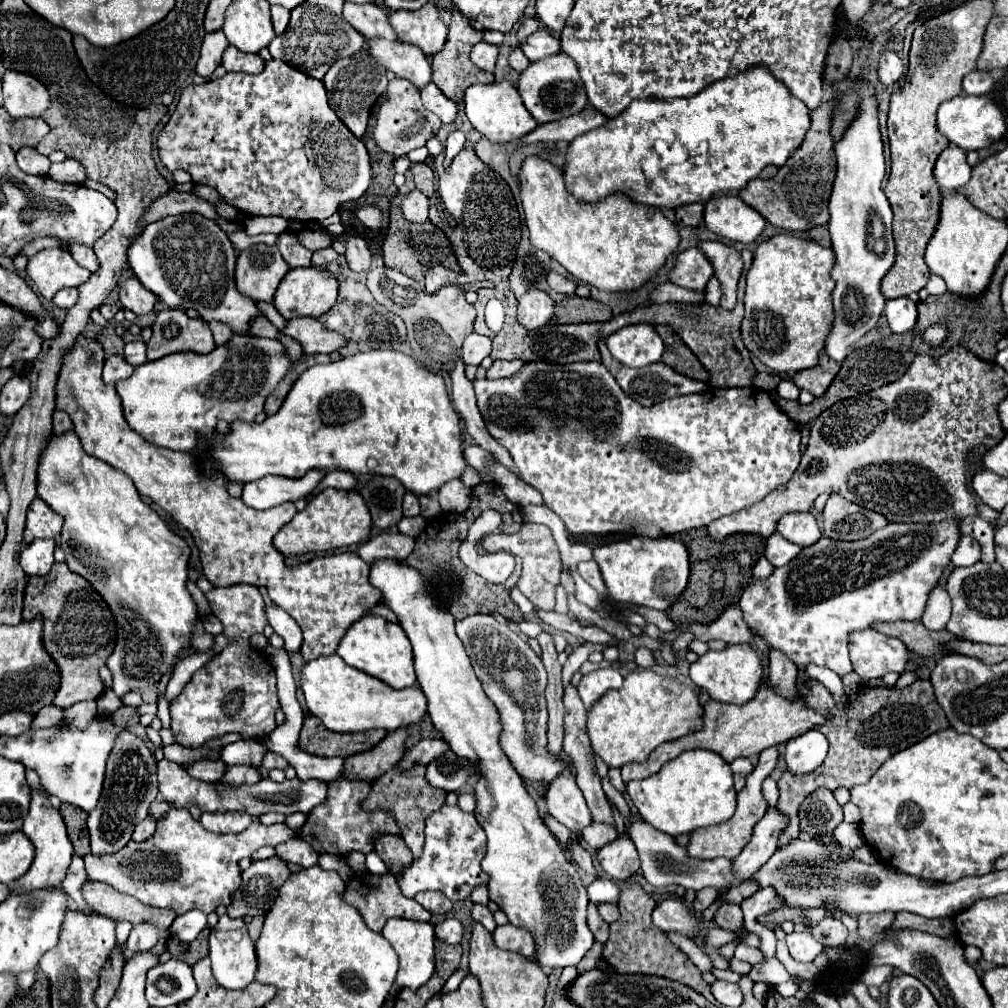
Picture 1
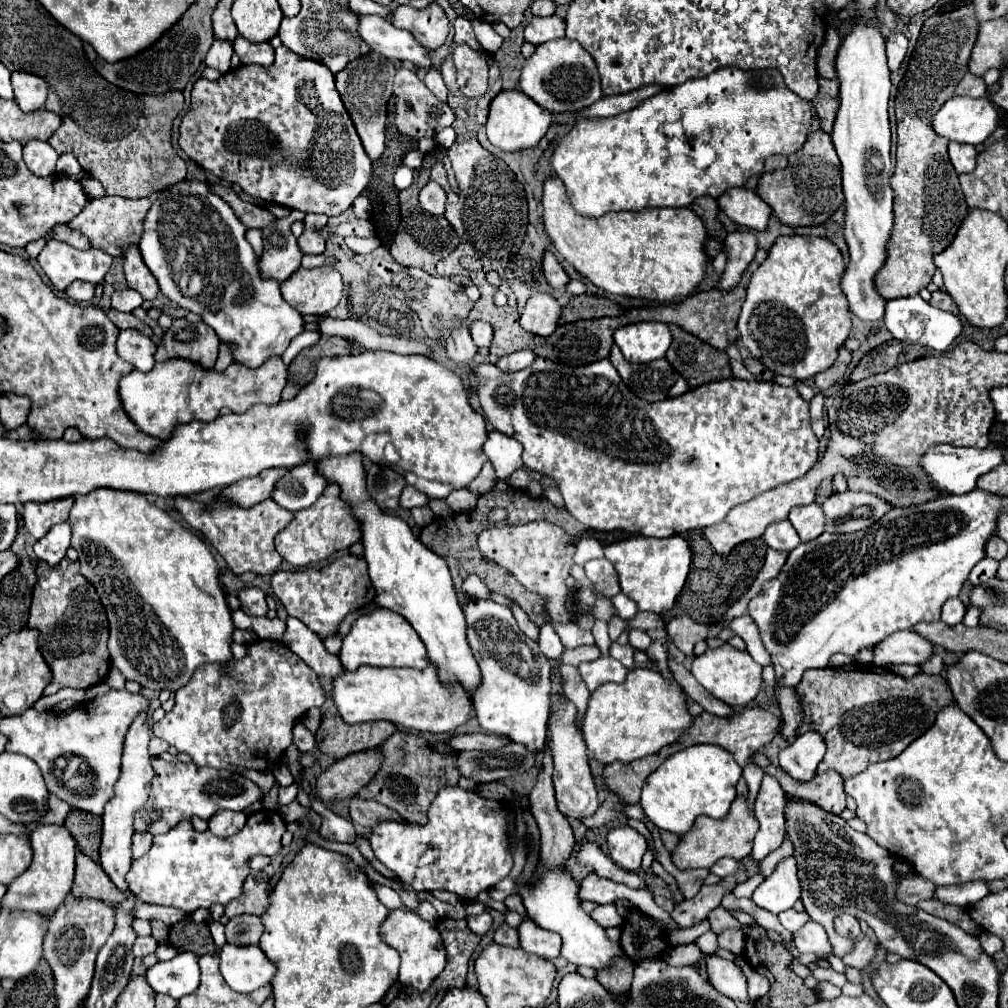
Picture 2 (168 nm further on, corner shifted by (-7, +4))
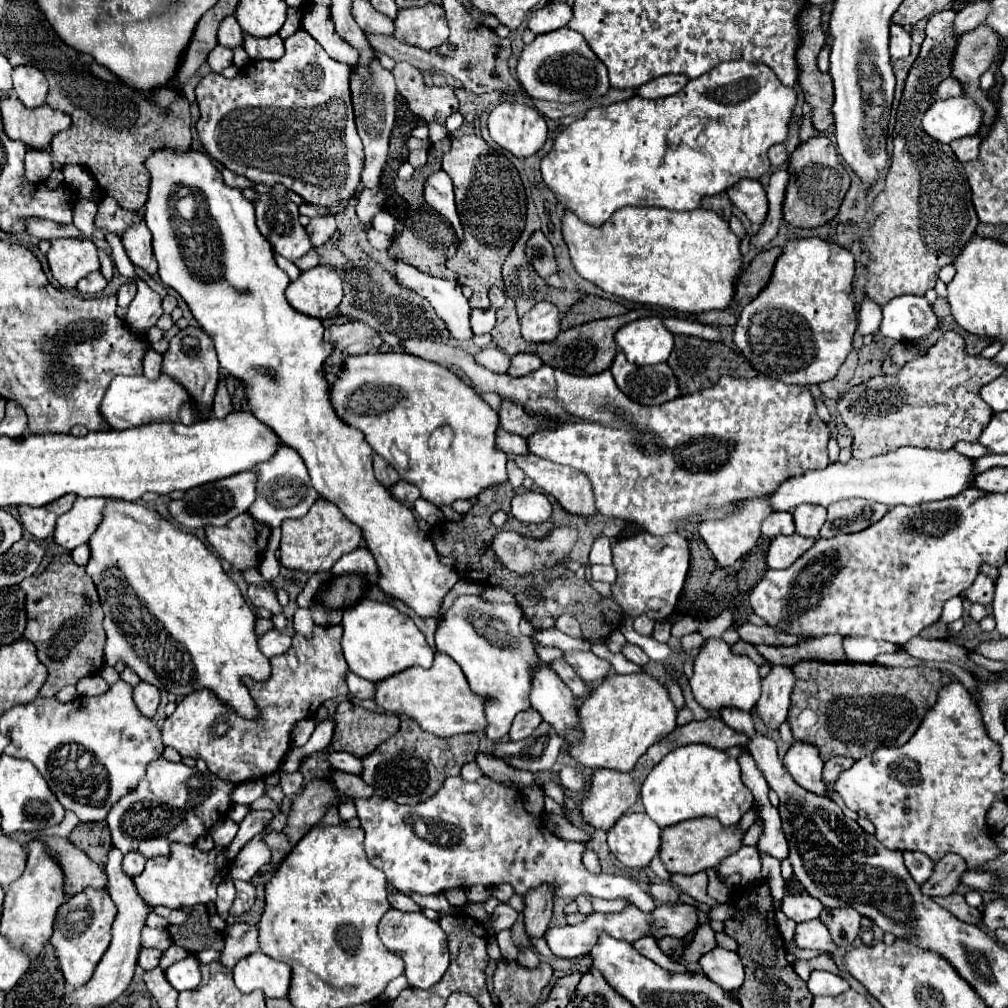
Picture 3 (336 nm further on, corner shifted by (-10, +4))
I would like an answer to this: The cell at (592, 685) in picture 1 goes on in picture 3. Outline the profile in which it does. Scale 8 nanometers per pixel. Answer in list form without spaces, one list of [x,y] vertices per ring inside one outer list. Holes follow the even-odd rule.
[[[584,650],[564,652],[564,660],[578,672],[582,680],[588,680],[588,682],[600,682],[610,672],[610,664],[606,660],[600,660],[590,650],[588,652]]]

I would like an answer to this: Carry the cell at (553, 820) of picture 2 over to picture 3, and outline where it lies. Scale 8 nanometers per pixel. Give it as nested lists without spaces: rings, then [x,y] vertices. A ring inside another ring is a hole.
[[[546,886],[530,890],[526,896],[526,908],[524,908],[524,930],[530,938],[542,938],[548,930],[550,916],[552,916],[552,894],[546,890]]]

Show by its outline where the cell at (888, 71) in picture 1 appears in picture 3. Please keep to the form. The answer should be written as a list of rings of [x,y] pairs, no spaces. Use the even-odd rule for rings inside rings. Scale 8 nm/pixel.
[[[892,24],[890,26],[890,56],[894,60],[902,60],[910,54],[910,34],[898,26],[898,24]]]

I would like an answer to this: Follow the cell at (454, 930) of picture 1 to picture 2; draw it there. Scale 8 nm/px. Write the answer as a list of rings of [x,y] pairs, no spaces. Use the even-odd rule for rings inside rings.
[[[477,914],[477,916],[467,916],[467,926],[475,934],[485,934],[491,928],[491,916],[489,914]]]

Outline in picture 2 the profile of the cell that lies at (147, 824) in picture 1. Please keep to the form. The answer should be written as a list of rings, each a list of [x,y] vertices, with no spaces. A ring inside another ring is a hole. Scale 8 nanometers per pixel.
[[[135,832],[135,836],[133,836],[133,858],[143,856],[151,848],[151,840],[153,840],[153,836],[147,832]]]

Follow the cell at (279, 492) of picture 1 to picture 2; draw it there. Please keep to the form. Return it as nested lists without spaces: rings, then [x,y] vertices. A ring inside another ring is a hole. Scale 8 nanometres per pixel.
[[[275,468],[275,470],[263,470],[263,474],[259,474],[259,478],[251,478],[247,482],[237,482],[235,486],[227,486],[217,500],[233,500],[239,506],[253,506],[257,502],[263,502],[267,498],[271,498],[275,486],[279,484],[279,478],[283,478],[289,470],[283,468]]]

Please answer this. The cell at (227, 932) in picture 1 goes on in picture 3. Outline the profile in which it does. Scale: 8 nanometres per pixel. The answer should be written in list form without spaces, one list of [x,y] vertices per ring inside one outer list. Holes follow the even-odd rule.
[[[260,950],[242,958],[232,972],[234,982],[242,992],[262,990],[266,998],[288,998],[292,968],[284,962],[272,960]]]

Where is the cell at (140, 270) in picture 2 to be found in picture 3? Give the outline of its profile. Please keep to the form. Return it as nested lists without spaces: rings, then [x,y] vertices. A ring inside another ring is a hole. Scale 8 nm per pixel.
[[[144,220],[132,224],[120,236],[120,240],[122,240],[132,264],[144,268],[148,274],[156,274],[156,262],[154,262],[154,254],[152,254],[152,234]]]

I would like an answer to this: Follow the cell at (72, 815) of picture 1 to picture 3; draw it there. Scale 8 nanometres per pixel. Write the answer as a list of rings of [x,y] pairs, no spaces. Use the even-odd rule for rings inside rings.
[[[90,822],[90,824],[78,824],[76,830],[70,834],[70,842],[80,848],[92,862],[98,866],[106,866],[108,852],[112,848],[112,838],[106,822]]]

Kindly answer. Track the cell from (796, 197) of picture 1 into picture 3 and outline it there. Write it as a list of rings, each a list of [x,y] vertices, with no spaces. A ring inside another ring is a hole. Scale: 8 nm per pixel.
[[[816,136],[798,146],[790,156],[788,170],[790,182],[784,200],[784,220],[798,228],[816,228],[830,222],[838,214],[840,204],[850,186],[848,168],[836,154],[836,148],[832,146],[830,138]]]

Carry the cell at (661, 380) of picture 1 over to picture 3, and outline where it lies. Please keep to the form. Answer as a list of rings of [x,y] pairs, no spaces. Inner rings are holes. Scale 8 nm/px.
[[[622,352],[616,354],[610,368],[616,386],[634,402],[644,406],[664,404],[678,396],[678,384],[668,364],[634,366]]]

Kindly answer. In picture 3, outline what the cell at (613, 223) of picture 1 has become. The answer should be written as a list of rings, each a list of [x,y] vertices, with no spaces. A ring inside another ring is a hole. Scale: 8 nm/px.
[[[628,206],[612,214],[604,226],[588,226],[578,216],[566,212],[562,218],[562,232],[568,244],[576,272],[602,288],[604,292],[626,298],[630,302],[670,308],[686,314],[702,314],[710,310],[724,310],[734,298],[736,278],[744,270],[740,254],[740,238],[730,232],[728,222],[716,212],[698,208],[690,212],[674,212],[666,208]]]

